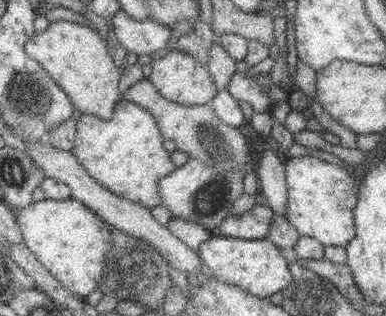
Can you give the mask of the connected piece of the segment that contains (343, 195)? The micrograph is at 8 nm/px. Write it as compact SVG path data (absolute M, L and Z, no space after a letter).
M303 156L287 159L290 204L287 219L299 229L299 234L311 237L324 247L346 247L357 236L354 211L361 187L357 176L351 175L342 164L327 163L317 157Z

